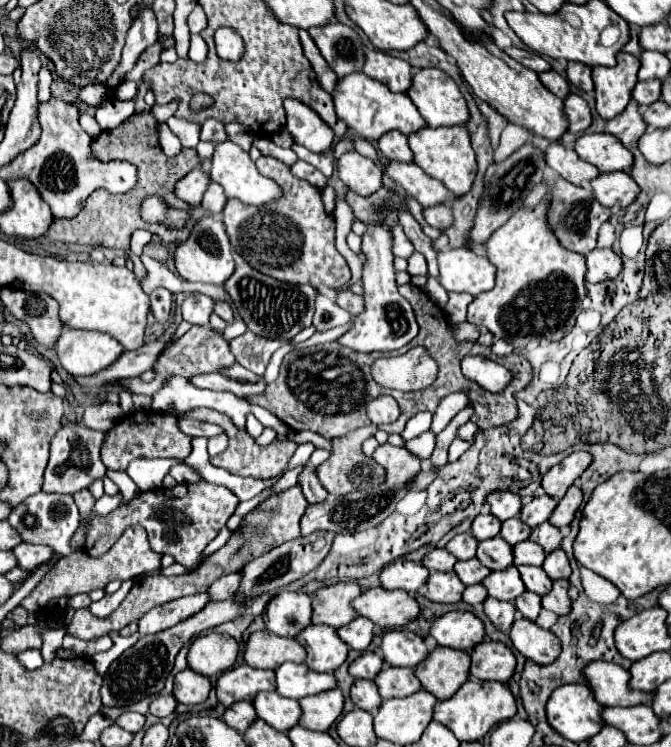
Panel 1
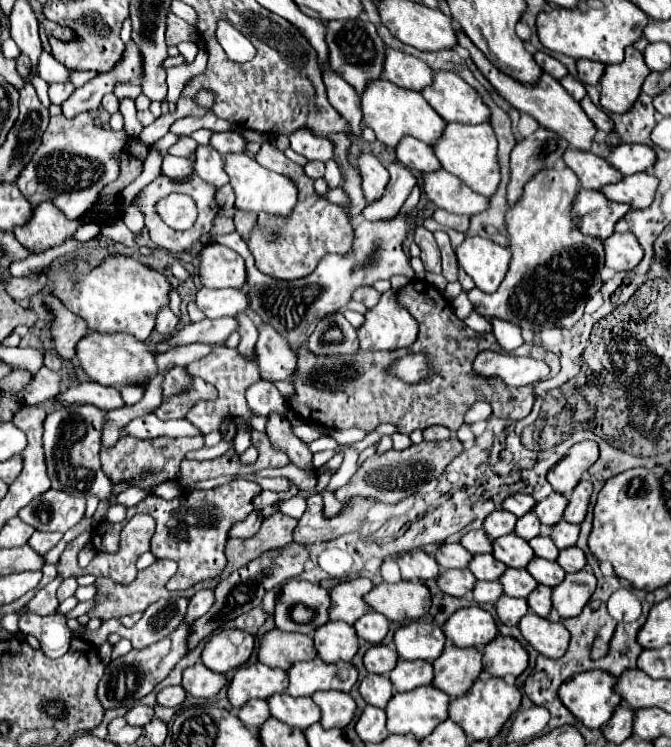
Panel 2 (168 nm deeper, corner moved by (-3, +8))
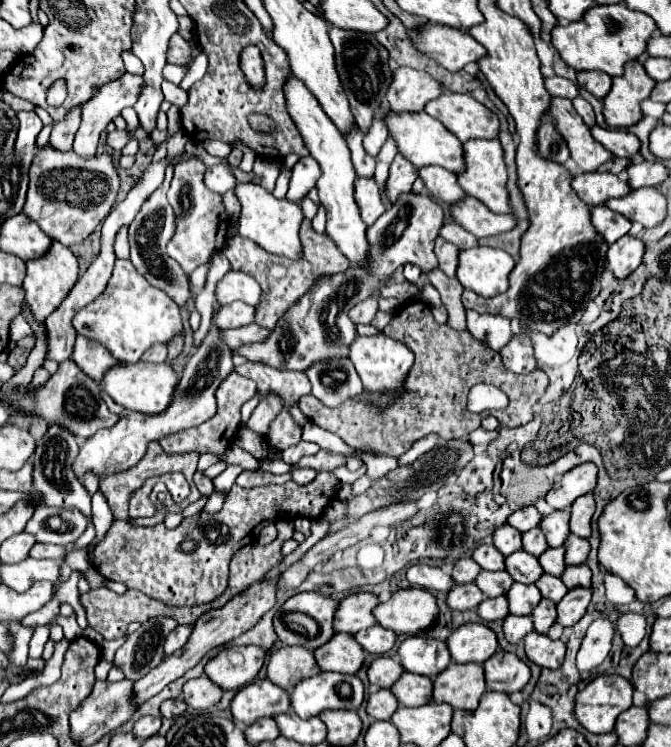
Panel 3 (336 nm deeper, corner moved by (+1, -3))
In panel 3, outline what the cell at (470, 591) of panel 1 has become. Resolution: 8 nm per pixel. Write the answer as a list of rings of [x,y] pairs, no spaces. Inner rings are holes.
[[[501,595],[499,599],[485,599],[479,605],[479,617],[483,621],[503,621],[507,615],[509,615],[509,607],[505,595]]]

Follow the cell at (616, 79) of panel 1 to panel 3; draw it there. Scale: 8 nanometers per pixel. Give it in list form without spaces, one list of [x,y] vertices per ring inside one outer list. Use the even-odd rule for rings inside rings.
[[[627,61],[625,73],[613,79],[609,95],[603,99],[605,123],[613,129],[631,127],[641,117],[641,101],[651,95],[655,81],[645,73],[639,61]]]

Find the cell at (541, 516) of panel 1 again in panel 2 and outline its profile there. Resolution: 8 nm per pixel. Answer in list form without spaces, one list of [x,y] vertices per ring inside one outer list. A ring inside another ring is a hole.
[[[553,492],[545,500],[537,502],[535,508],[533,508],[533,512],[541,520],[541,524],[553,526],[553,524],[557,524],[561,520],[565,506],[567,506],[567,498],[563,494],[559,494],[559,492]]]

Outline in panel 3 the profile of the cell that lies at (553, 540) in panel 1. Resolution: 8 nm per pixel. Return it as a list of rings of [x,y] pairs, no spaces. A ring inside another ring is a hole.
[[[571,535],[565,543],[565,549],[567,549],[567,565],[581,565],[587,561],[591,545],[587,539]]]

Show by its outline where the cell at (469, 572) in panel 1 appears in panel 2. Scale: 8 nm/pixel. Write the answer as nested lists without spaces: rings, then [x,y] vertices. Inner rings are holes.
[[[475,554],[467,566],[477,580],[499,580],[499,576],[507,570],[505,564],[499,564],[491,554]]]

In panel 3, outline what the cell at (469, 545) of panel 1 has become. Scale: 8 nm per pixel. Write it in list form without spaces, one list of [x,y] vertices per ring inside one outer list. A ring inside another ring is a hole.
[[[479,545],[475,551],[473,551],[473,559],[481,565],[481,569],[487,569],[487,571],[501,571],[505,569],[505,557],[493,547],[493,545]]]

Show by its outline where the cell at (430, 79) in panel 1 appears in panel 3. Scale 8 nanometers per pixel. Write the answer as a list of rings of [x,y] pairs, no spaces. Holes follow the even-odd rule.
[[[445,91],[425,111],[439,119],[463,143],[469,139],[497,139],[499,135],[499,117],[471,95]]]

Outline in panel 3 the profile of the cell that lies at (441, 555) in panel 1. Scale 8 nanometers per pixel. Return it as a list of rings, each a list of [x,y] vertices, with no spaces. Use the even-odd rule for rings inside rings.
[[[463,557],[453,565],[453,579],[455,583],[473,583],[475,577],[479,575],[481,567],[471,559],[471,557]]]

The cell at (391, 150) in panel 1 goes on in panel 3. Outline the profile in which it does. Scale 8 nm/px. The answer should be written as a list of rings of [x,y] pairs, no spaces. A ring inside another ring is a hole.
[[[421,167],[419,177],[423,179],[427,191],[435,199],[439,199],[447,205],[459,203],[467,197],[465,191],[457,183],[457,175],[451,175],[449,171],[443,171],[441,167]]]

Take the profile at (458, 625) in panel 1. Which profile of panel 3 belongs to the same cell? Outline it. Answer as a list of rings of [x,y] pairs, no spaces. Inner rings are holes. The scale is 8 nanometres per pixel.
[[[467,623],[451,633],[447,647],[455,663],[479,663],[483,665],[497,649],[495,633],[483,623]]]

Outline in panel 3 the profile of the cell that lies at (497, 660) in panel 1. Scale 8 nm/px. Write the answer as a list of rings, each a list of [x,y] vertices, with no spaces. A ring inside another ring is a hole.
[[[501,649],[483,663],[483,669],[487,689],[499,693],[521,691],[531,677],[529,667],[515,653],[507,653]]]

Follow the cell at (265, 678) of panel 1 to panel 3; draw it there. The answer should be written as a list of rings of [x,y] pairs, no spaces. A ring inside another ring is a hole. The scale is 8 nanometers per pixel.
[[[269,679],[245,685],[243,689],[237,691],[231,703],[233,717],[245,723],[247,727],[253,725],[257,719],[275,717],[289,711],[291,711],[289,693],[281,687],[275,687]]]

